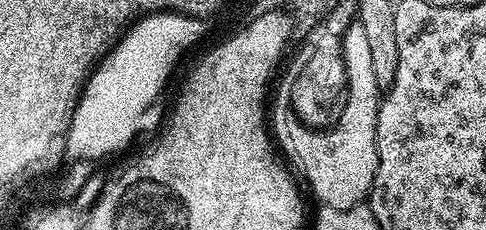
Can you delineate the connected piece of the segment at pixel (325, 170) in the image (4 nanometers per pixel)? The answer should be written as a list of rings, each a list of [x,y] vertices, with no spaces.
[[[357,22],[343,34],[346,36],[346,65],[349,67],[352,92],[350,104],[346,112],[342,113],[339,129],[330,136],[316,136],[299,129],[299,125],[291,125],[291,121],[283,121],[283,125],[273,125],[273,133],[283,133],[283,138],[279,141],[287,141],[287,146],[283,149],[291,149],[290,164],[295,164],[303,172],[308,187],[319,200],[318,204],[334,209],[348,209],[368,200],[377,171],[375,128],[381,100],[381,91],[373,72],[371,48],[361,23]]]

